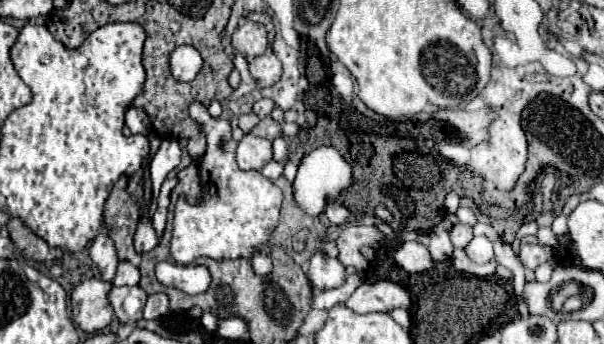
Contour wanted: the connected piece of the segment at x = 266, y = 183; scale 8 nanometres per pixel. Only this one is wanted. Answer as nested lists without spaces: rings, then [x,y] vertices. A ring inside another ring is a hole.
[[[201,103],[189,107],[191,117],[207,135],[207,151],[199,159],[199,177],[203,185],[201,203],[192,205],[181,196],[175,205],[170,254],[177,263],[189,265],[197,257],[211,259],[251,259],[261,249],[279,223],[281,189],[259,171],[241,171],[235,163],[235,145],[231,125],[225,119],[213,119]]]

